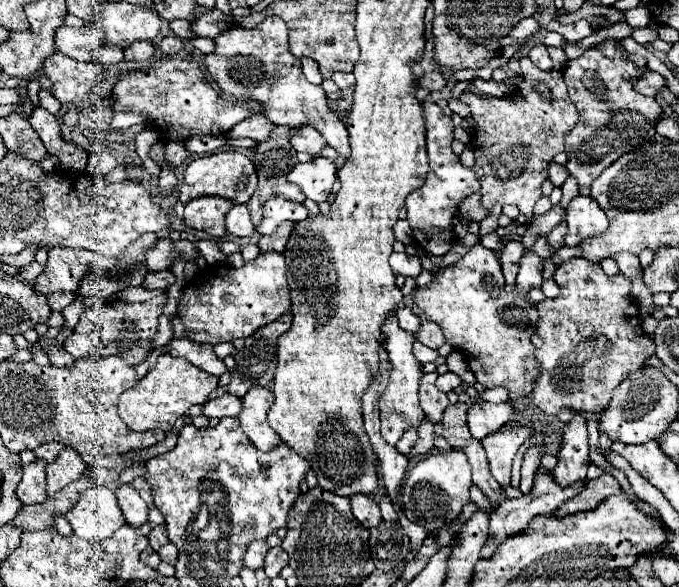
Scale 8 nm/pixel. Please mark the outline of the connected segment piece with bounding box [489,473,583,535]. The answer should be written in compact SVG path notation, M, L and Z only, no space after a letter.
M535 475L535 485L529 495L523 495L519 499L507 499L503 501L497 509L493 509L491 519L489 519L489 531L501 533L501 531L523 531L529 521L537 515L551 515L557 507L561 507L567 499L571 499L583 483L571 487L571 489L561 489L551 475Z

